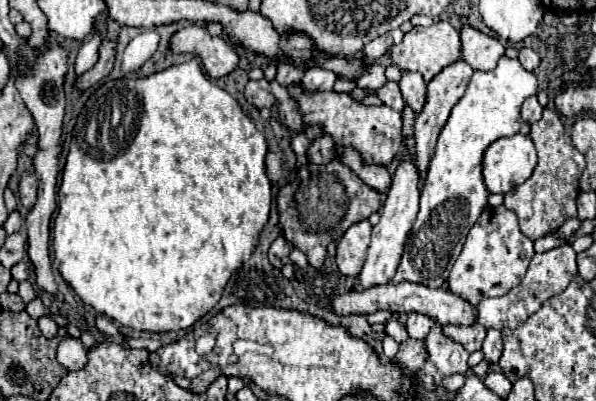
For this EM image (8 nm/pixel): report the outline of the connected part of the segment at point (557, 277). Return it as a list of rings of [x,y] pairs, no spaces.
[[[562,244],[562,246],[556,246],[548,252],[542,252],[542,254],[536,254],[532,260],[530,260],[530,266],[528,266],[528,272],[524,274],[522,282],[512,288],[512,292],[500,296],[500,298],[486,298],[478,304],[478,324],[486,326],[486,328],[496,328],[496,330],[504,330],[504,328],[518,328],[520,324],[524,324],[532,314],[536,314],[540,310],[540,306],[564,292],[564,288],[572,282],[572,278],[578,274],[578,266],[576,266],[576,252],[570,244]]]

